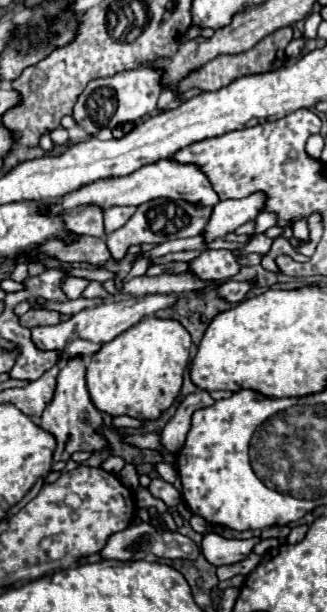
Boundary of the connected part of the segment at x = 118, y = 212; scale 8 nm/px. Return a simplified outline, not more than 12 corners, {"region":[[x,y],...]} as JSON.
{"region":[[109,208],[105,212],[107,230],[115,232],[135,208]]}

